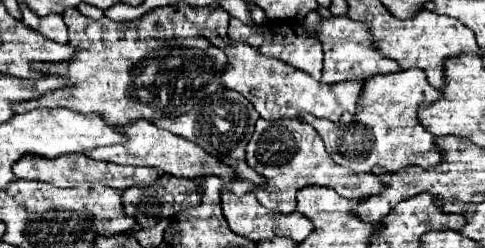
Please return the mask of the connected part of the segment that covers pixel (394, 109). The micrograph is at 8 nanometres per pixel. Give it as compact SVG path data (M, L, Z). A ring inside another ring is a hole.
M408 68L396 74L368 78L366 94L362 94L362 106L358 108L358 118L350 118L350 114L338 122L320 120L310 114L304 114L302 118L322 136L328 154L338 164L354 172L372 172L376 166L386 172L398 172L408 164L418 164L428 170L442 162L444 152L436 146L436 136L420 124L418 110L438 102L440 98L444 98L444 92L428 82L424 70Z

